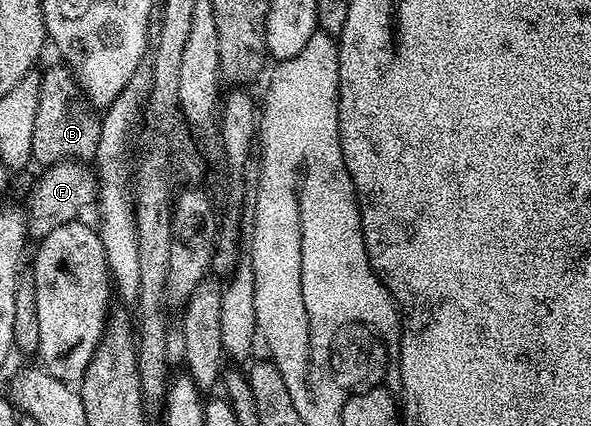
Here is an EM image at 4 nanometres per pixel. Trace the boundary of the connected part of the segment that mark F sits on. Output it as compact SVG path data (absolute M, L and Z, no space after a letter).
M65 159L62 163L47 166L43 171L46 172L35 181L30 196L24 202L26 234L34 241L41 241L45 235L52 233L52 229L60 229L60 225L75 222L85 207L95 206L98 197L97 174L85 162Z

